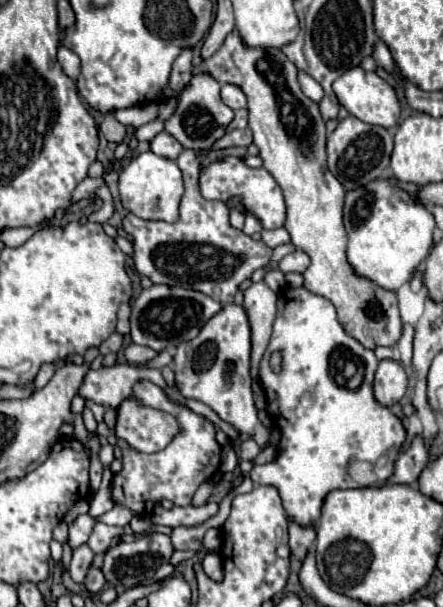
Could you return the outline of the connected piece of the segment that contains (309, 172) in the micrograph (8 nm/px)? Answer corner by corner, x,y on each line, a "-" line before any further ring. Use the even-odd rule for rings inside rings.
233,32
209,60
203,60
193,70
193,74
201,72
213,76
219,84
235,84
247,94
253,144
259,148
263,168
275,178
285,196
285,230
295,248
311,258
309,268
303,272
303,286
331,300
345,332
365,348
393,346
401,338
403,328
397,294
381,290
375,282
361,278
347,262
347,232
343,228
345,190
327,166
325,120
321,118
317,102
301,92
293,62
277,48
249,48

